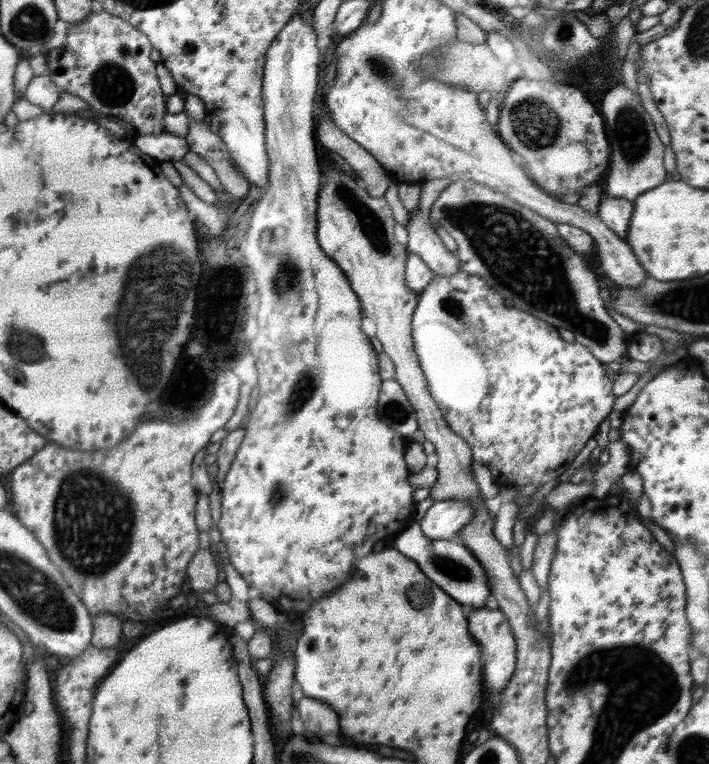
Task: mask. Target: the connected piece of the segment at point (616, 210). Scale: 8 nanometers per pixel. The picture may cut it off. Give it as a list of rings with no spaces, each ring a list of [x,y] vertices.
[[[604,195],[600,201],[597,215],[612,232],[625,240],[632,213],[633,203],[629,200]]]

